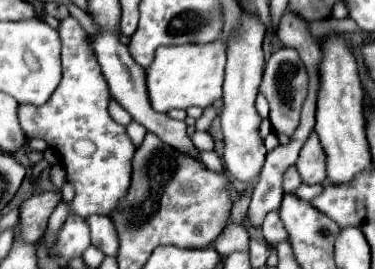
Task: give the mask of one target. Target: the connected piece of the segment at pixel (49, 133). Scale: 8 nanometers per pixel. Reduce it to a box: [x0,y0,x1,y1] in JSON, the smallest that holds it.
[17,16,135,251]

